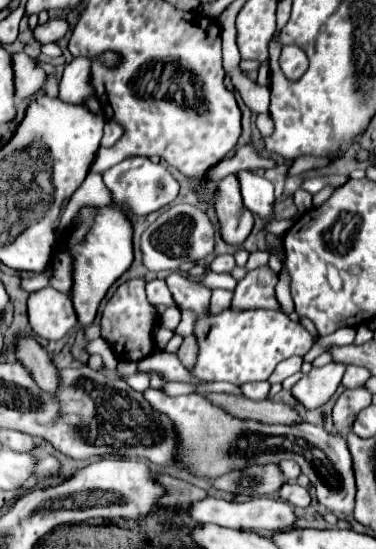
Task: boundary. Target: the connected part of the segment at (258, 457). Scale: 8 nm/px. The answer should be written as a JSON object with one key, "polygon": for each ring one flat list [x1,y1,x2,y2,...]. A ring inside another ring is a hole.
{"polygon":[[146,389,144,399,156,407,156,411,168,415,176,427,176,469,188,471,200,479,218,479,228,471,240,471,248,465,268,465,292,459,302,467,302,473,310,477,316,487,318,501,336,515,352,515,356,481,352,471,352,455,346,439,326,433,316,425,270,425,254,419,240,419,230,415,224,407,214,405,202,395,170,397,164,391]]}

